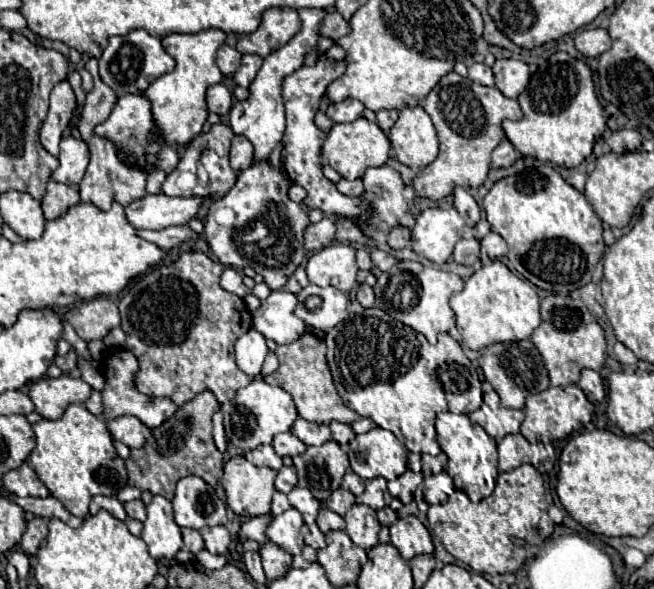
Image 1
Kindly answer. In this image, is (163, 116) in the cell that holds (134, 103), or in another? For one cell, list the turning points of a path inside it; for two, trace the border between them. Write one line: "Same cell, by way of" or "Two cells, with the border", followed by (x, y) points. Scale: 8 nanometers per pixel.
Two cells, with the border (142, 93), (150, 101), (154, 128), (157, 139), (161, 143), (160, 151), (157, 154), (149, 153), (145, 157), (146, 162), (155, 166), (155, 169)

